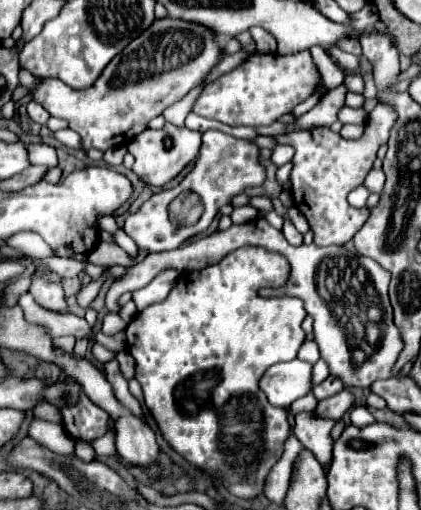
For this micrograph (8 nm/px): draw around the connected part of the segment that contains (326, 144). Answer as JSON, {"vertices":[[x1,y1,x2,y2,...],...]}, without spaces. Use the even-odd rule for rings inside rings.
{"vertices":[[379,103,365,121,363,138,343,139,329,127,311,127,305,131,291,131,285,137,277,137,279,143,289,143,295,147,293,171,291,171,291,197,295,207,305,215,309,227,315,233,317,245,345,245,369,219,369,209,355,209,347,203,351,189,363,183,365,175,377,157,381,145,389,141,393,125,397,121,397,111,389,103],[366,139,372,142,366,143]]}

